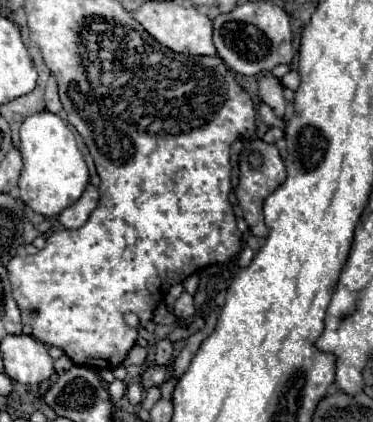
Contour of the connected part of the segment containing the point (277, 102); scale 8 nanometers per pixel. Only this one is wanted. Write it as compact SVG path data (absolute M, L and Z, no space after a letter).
M263 75L259 79L259 97L275 111L279 119L285 113L285 99L283 99L283 85L281 79L275 75Z

